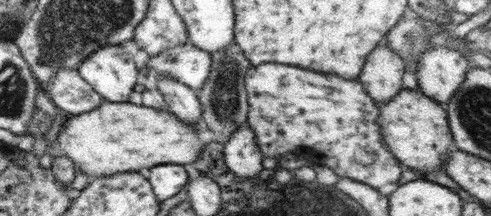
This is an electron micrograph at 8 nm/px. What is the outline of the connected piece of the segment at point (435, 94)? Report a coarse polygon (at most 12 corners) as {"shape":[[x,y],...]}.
{"shape":[[448,45],[421,53],[423,95],[446,107],[469,68]]}

